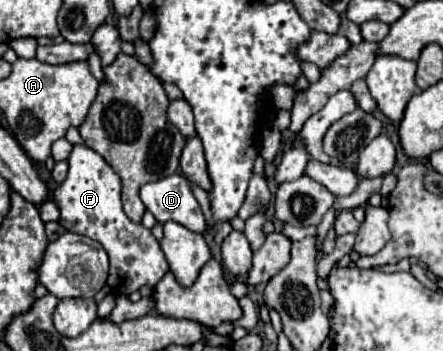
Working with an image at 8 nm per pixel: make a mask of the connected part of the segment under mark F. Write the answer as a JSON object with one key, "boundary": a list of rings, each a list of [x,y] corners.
{"boundary":[[[74,145],[68,157],[68,165],[70,169],[66,181],[60,183],[60,187],[54,191],[54,199],[62,215],[60,223],[66,227],[66,231],[82,233],[102,243],[102,247],[110,255],[108,285],[112,289],[116,285],[116,293],[124,291],[126,295],[130,295],[142,285],[152,289],[168,273],[170,267],[152,231],[140,223],[130,221],[122,211],[120,177],[104,161],[104,157],[100,157],[100,153],[86,145]]]}

